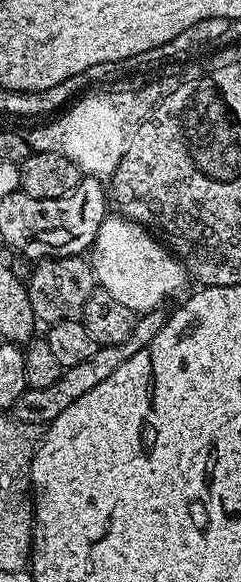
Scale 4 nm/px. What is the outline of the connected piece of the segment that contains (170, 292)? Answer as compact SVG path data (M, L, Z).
M115 212L104 219L101 228L97 228L95 243L91 245L89 251L89 261L91 271L95 274L95 281L98 289L109 292L113 300L125 304L125 308L136 312L155 312L160 309L166 298L171 298L174 294L179 294L189 283L187 267L163 245L162 241L146 226L140 226L137 222L131 222L122 214Z

